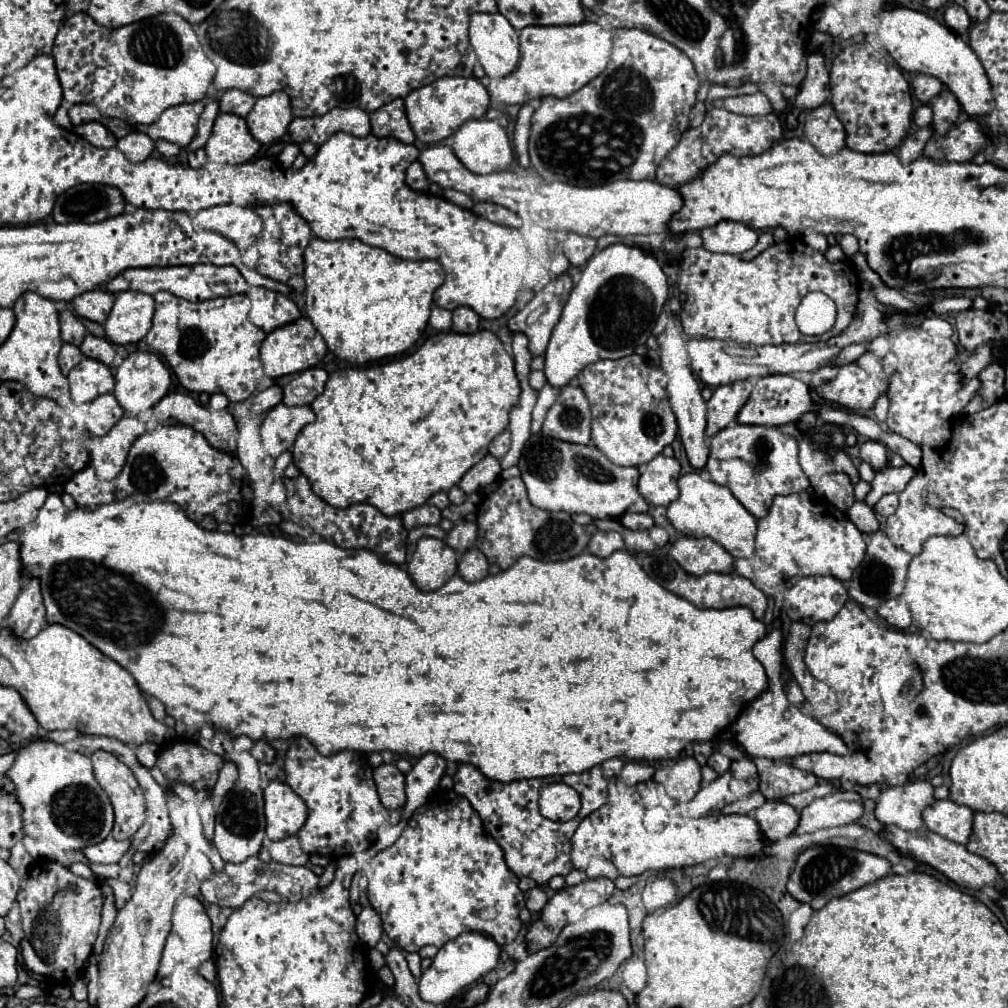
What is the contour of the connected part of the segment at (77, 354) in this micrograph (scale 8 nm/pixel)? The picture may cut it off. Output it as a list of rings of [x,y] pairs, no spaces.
[[[64,343],[62,351],[60,351],[60,369],[62,369],[62,373],[66,375],[72,367],[76,367],[82,361],[82,357],[84,355],[82,355],[82,351],[78,347]]]

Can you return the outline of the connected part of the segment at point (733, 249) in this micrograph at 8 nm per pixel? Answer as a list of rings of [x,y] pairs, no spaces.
[[[722,221],[716,227],[704,229],[700,235],[704,239],[704,249],[732,255],[740,255],[752,249],[758,241],[758,233],[754,229],[734,221]]]

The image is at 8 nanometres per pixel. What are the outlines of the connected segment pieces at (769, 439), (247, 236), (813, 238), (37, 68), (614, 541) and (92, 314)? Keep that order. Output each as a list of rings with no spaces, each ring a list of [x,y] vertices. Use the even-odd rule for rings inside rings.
[[[730,423],[710,439],[710,459],[706,465],[710,479],[728,487],[734,497],[756,517],[766,517],[776,495],[802,493],[808,489],[808,477],[798,463],[798,441],[768,425]]]
[[[232,203],[200,211],[192,217],[192,223],[222,233],[224,237],[232,239],[240,251],[248,249],[248,245],[252,245],[252,241],[256,241],[262,233],[260,215],[252,207]]]
[[[810,233],[810,235],[806,235],[804,241],[806,241],[812,249],[816,249],[816,251],[820,251],[820,253],[824,253],[824,251],[828,249],[828,241],[826,241],[826,237],[824,237],[824,235],[818,235],[818,233]]]
[[[36,55],[26,67],[14,73],[14,79],[14,89],[34,97],[34,101],[42,105],[50,115],[56,113],[62,103],[62,87],[52,55]]]
[[[596,531],[588,543],[588,551],[598,557],[608,557],[624,547],[624,539],[616,531]]]
[[[94,289],[94,291],[78,295],[76,301],[72,301],[72,307],[80,317],[96,321],[96,323],[104,323],[112,309],[112,301],[114,301],[112,293]]]

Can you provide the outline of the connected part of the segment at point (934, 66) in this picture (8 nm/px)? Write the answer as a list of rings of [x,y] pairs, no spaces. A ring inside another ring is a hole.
[[[904,7],[894,11],[880,11],[878,17],[882,21],[878,29],[878,41],[888,49],[888,53],[904,71],[924,73],[940,79],[956,97],[968,117],[988,115],[994,109],[990,81],[980,59],[970,49],[970,45],[962,41],[952,29],[924,13]]]

